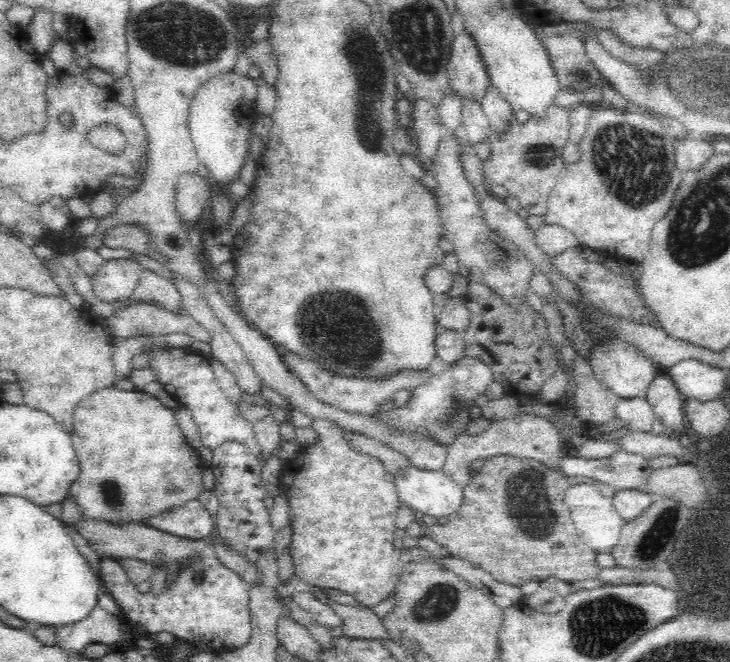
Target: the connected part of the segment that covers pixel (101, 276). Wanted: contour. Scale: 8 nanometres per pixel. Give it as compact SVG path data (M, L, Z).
M106 260L88 282L96 300L106 304L126 304L132 300L144 266L128 260Z

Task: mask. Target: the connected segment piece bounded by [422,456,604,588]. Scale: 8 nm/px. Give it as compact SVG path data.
M494 456L472 474L470 484L462 492L460 508L450 514L448 520L442 520L440 524L430 528L422 528L422 538L426 536L436 546L444 546L452 558L464 560L474 568L488 572L488 576L496 582L516 588L528 582L542 582L550 576L556 576L564 582L596 580L600 578L604 568L598 564L598 552L580 542L576 534L570 506L564 502L564 494L568 488L570 484L560 474L534 460Z

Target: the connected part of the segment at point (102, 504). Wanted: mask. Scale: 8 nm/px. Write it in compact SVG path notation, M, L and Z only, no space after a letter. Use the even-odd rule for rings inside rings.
M112 386L86 396L74 410L74 432L70 436L82 466L80 478L72 486L72 498L78 500L84 518L142 522L142 518L156 516L174 506L186 504L188 500L198 500L198 496L208 490L204 486L204 470L208 466L198 456L198 450L190 448L174 412L164 408L156 396L150 396L144 390L124 392Z

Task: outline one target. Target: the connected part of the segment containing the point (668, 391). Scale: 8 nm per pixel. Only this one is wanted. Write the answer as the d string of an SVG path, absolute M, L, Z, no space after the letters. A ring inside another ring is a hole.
M660 372L660 376L650 384L646 392L646 400L650 402L656 420L660 420L664 426L674 428L676 432L682 432L684 402L664 372Z

